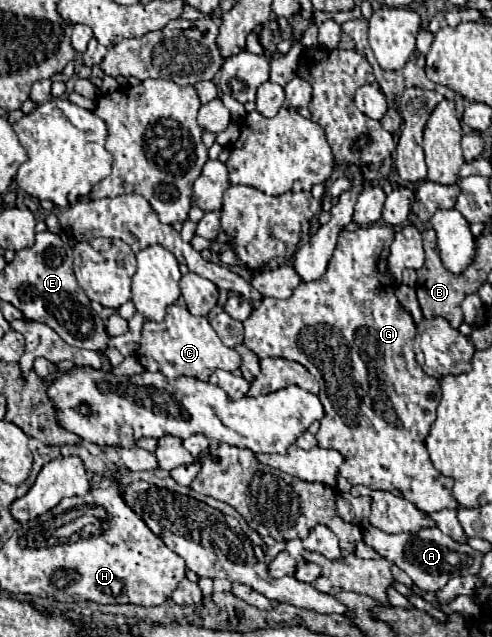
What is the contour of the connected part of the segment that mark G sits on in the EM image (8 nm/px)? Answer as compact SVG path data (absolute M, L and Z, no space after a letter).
M373 224L373 226L367 226L367 228L357 228L353 232L349 230L341 230L339 232L339 240L337 240L337 248L333 252L333 258L329 260L329 266L327 266L327 272L319 278L319 280L313 280L309 286L297 286L291 294L291 298L287 300L275 300L275 298L263 298L261 304L257 304L251 312L251 316L243 322L245 326L245 346L255 352L259 358L265 358L265 356L271 356L271 358L285 358L285 360L293 360L293 362L299 362L301 366L305 366L311 374L317 374L317 378L321 380L321 392L319 392L319 400L325 408L325 416L321 418L321 428L319 432L315 434L317 436L317 446L321 448L331 448L331 450L337 450L343 454L345 462L339 466L339 474L343 478L349 480L349 484L363 484L367 488L373 488L373 490L399 490L401 496L405 496L407 500L411 500L413 504L417 504L421 510L425 510L427 514L431 512L439 512L443 508L453 508L457 510L459 504L453 500L453 494L451 494L451 488L453 488L453 480L449 480L447 476L439 474L433 466L433 462L429 460L429 452L425 448L425 436L429 434L429 428L435 420L435 410L437 410L437 404L441 400L441 390L439 390L439 380L427 376L421 366L417 364L415 360L415 352L413 352L413 338L417 334L417 328L413 324L413 318L401 308L401 304L397 302L395 298L395 286L393 286L393 280L387 272L387 256L389 256L389 244L393 242L393 236L395 232L389 228L389 226L381 226L381 224Z

